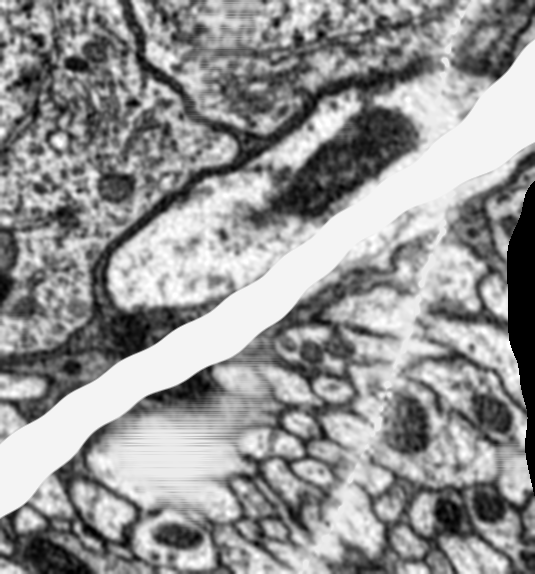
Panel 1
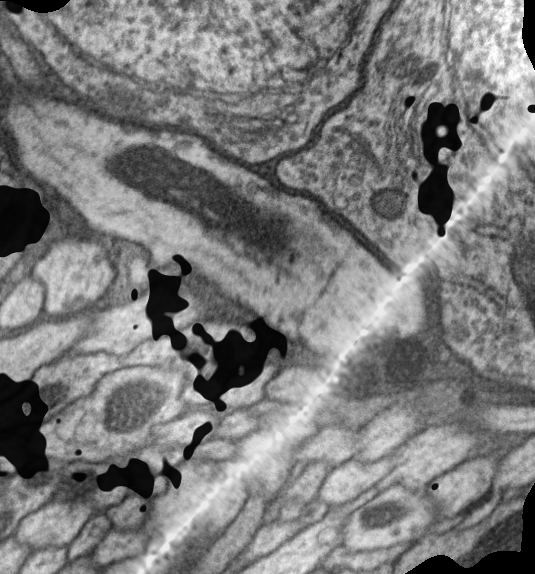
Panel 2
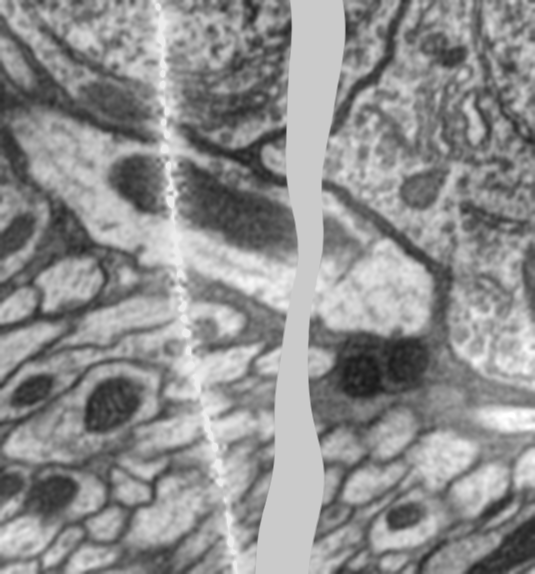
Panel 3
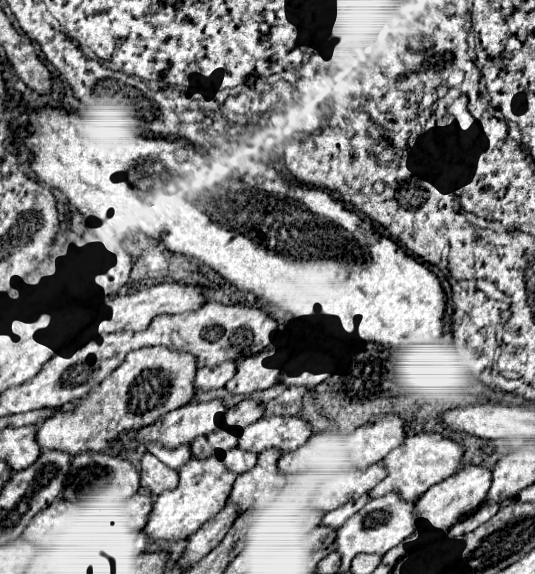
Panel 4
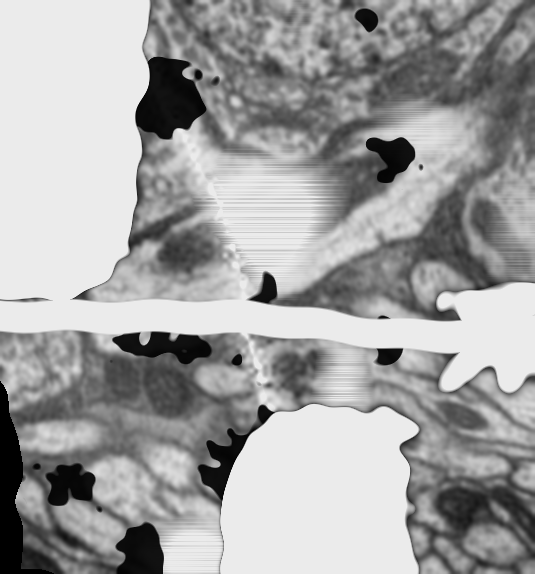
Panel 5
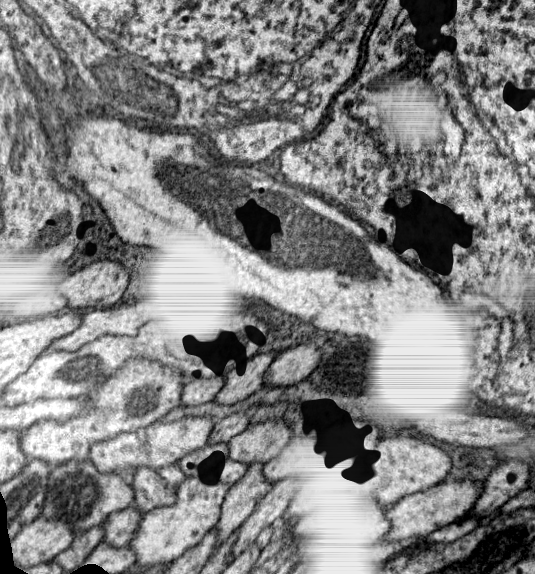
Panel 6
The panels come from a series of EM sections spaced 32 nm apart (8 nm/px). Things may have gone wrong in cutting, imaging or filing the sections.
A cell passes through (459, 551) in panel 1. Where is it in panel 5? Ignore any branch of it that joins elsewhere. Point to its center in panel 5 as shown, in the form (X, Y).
(493, 543)

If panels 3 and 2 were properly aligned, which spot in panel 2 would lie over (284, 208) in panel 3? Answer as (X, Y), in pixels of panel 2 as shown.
(294, 216)

